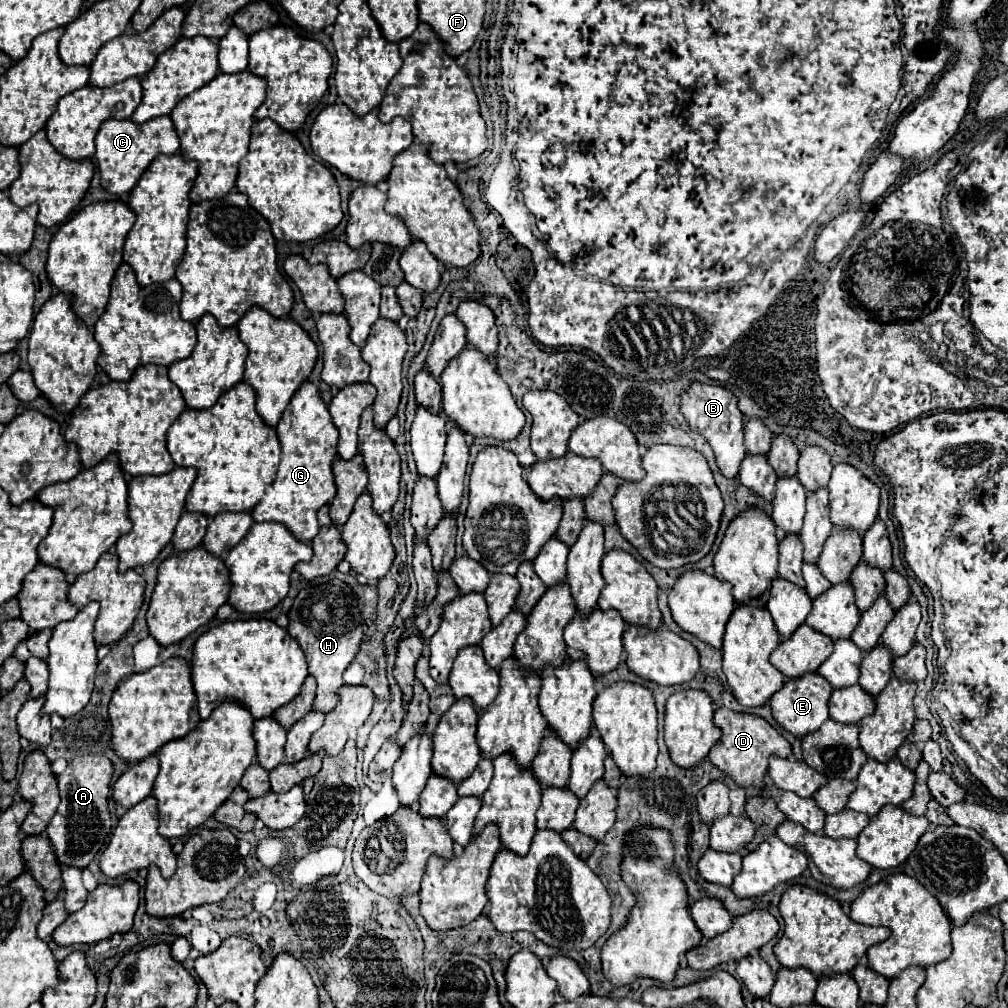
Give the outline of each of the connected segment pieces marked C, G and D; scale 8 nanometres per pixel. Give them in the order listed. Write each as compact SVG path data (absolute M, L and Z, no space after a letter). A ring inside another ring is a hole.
M169 116L153 118L145 124L135 124L131 120L107 120L101 124L97 138L97 152L95 152L95 164L101 174L101 186L111 194L127 194L133 190L141 174L147 170L147 166L159 156L173 156L179 152L179 138L173 128L173 122Z
M301 384L301 388L287 404L279 424L275 426L275 432L281 438L281 448L289 452L285 452L283 460L279 462L275 482L265 492L257 508L253 508L253 518L255 522L279 522L299 542L311 542L319 532L317 510L329 504L335 496L335 478L331 464L337 456L339 440L339 432L315 384Z
M727 708L715 710L713 724L721 730L721 740L711 748L709 752L709 762L723 770L737 786L745 790L765 790L765 774L767 774L767 762L769 756L779 756L779 758L789 758L791 746L789 742L763 718L757 718L753 714L735 714L729 712Z

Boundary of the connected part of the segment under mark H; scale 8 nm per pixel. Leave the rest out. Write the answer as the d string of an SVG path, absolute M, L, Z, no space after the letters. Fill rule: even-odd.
M329 580L319 586L303 588L289 610L287 632L297 640L305 652L309 674L317 680L317 696L313 702L315 712L327 714L337 704L337 690L343 686L343 672L359 652L363 638L363 604L355 598L351 588L341 580Z

